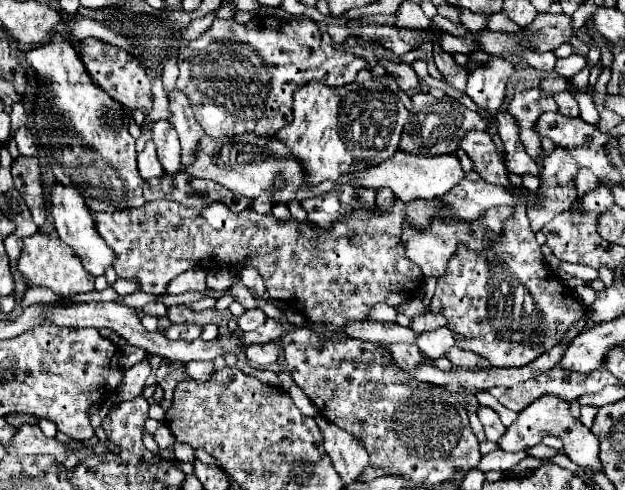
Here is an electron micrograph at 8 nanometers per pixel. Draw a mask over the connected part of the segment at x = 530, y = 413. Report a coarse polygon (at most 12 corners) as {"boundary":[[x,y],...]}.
{"boundary":[[559,397],[523,409],[499,439],[499,449],[521,451],[543,435],[557,435],[565,455],[599,473],[597,437]]}

